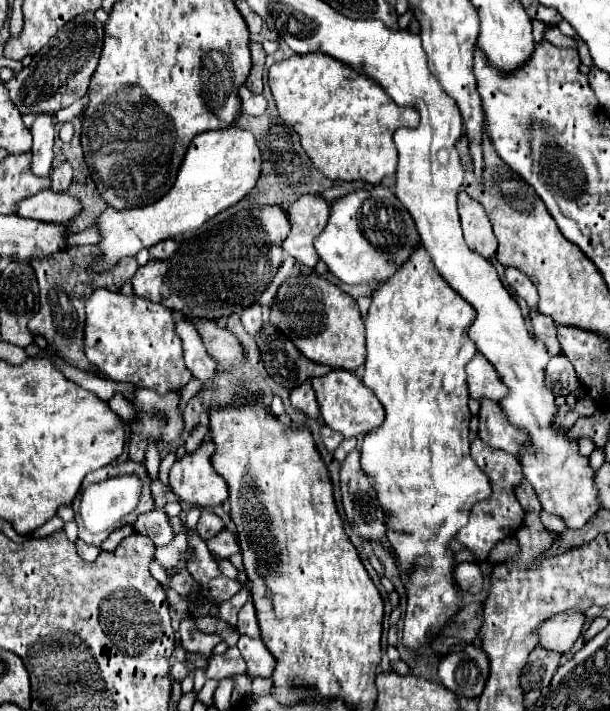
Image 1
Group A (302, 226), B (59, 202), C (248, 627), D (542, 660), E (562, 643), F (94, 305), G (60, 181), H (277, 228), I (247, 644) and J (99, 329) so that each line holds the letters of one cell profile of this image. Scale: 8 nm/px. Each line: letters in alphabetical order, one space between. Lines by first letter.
A
B
C
D
E
F J
G
H
I

